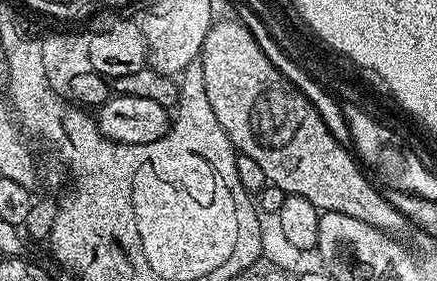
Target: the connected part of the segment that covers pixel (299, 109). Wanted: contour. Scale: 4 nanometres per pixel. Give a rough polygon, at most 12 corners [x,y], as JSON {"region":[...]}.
{"region":[[216,19],[199,64],[270,185],[391,238],[411,221],[267,58]]}

